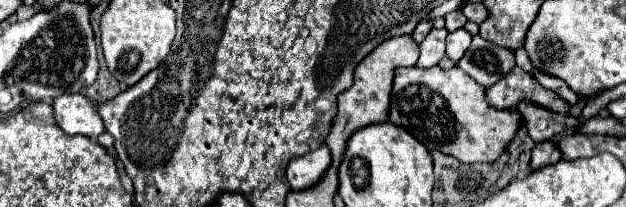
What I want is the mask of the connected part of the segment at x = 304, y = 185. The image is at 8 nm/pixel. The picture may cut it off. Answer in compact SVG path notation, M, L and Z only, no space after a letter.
M323 144L315 152L293 158L287 166L287 180L293 190L307 190L313 188L323 178L329 166L331 166L331 152L329 146Z

